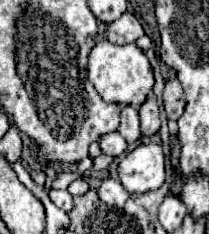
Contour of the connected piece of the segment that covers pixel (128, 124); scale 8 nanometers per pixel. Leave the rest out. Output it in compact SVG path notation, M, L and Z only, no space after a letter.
M132 105L122 107L122 121L118 131L128 143L136 143L140 139L140 115L136 107Z

